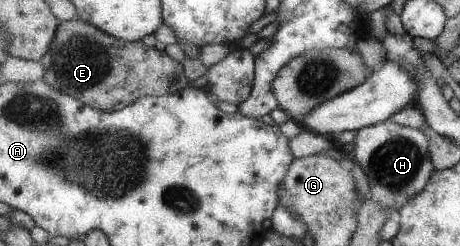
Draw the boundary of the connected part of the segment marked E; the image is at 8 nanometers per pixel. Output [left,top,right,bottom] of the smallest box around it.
[41,20,189,112]

